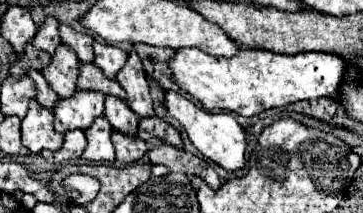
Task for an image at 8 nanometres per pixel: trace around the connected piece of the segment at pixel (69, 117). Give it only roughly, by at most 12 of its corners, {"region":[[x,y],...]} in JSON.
{"region":[[76,91],[54,105],[56,131],[86,129],[104,93]]}

